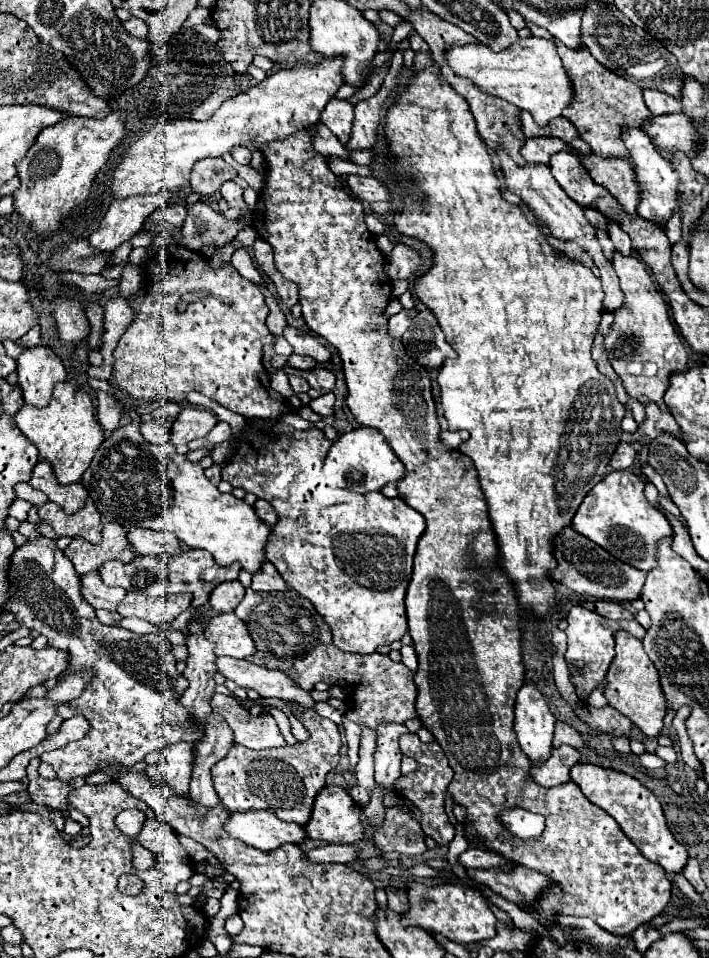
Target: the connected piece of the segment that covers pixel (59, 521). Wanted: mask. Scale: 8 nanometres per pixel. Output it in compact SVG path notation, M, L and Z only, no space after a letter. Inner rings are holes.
M48 501L38 509L42 521L46 521L58 537L82 537L88 543L100 543L102 517L96 511L94 503L84 505L78 513L66 515L56 503Z

